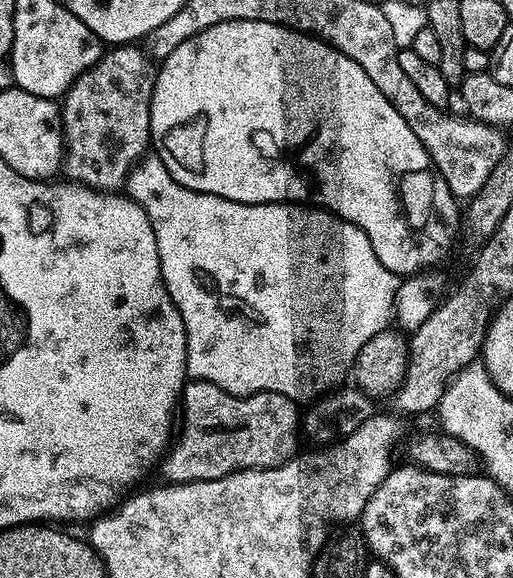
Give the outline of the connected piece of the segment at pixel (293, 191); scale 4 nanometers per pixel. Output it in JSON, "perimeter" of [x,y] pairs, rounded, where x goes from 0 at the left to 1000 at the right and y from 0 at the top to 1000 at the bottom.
{"perimeter":[[[450,35],[425,38],[425,45],[409,45],[394,52],[394,59],[378,59],[378,66],[363,66],[355,80],[310,106],[304,119],[304,140],[292,176],[292,244],[300,266],[324,287],[324,294],[355,322],[370,329],[386,329],[394,336],[417,336],[425,343],[448,343],[448,349],[480,349],[481,353],[596,353],[610,360],[628,360],[665,374],[674,384],[698,391],[721,412],[721,426],[729,426],[729,439],[776,481],[809,478],[828,469],[871,439],[889,415],[889,393],[901,388],[901,360],[893,355],[893,341],[873,327],[869,315],[842,287],[834,261],[823,253],[815,232],[799,225],[791,204],[768,190],[768,183],[721,142],[713,121],[690,107],[690,100],[674,100],[634,69],[620,69],[598,55],[579,55],[534,38],[503,38],[501,35]]]}

